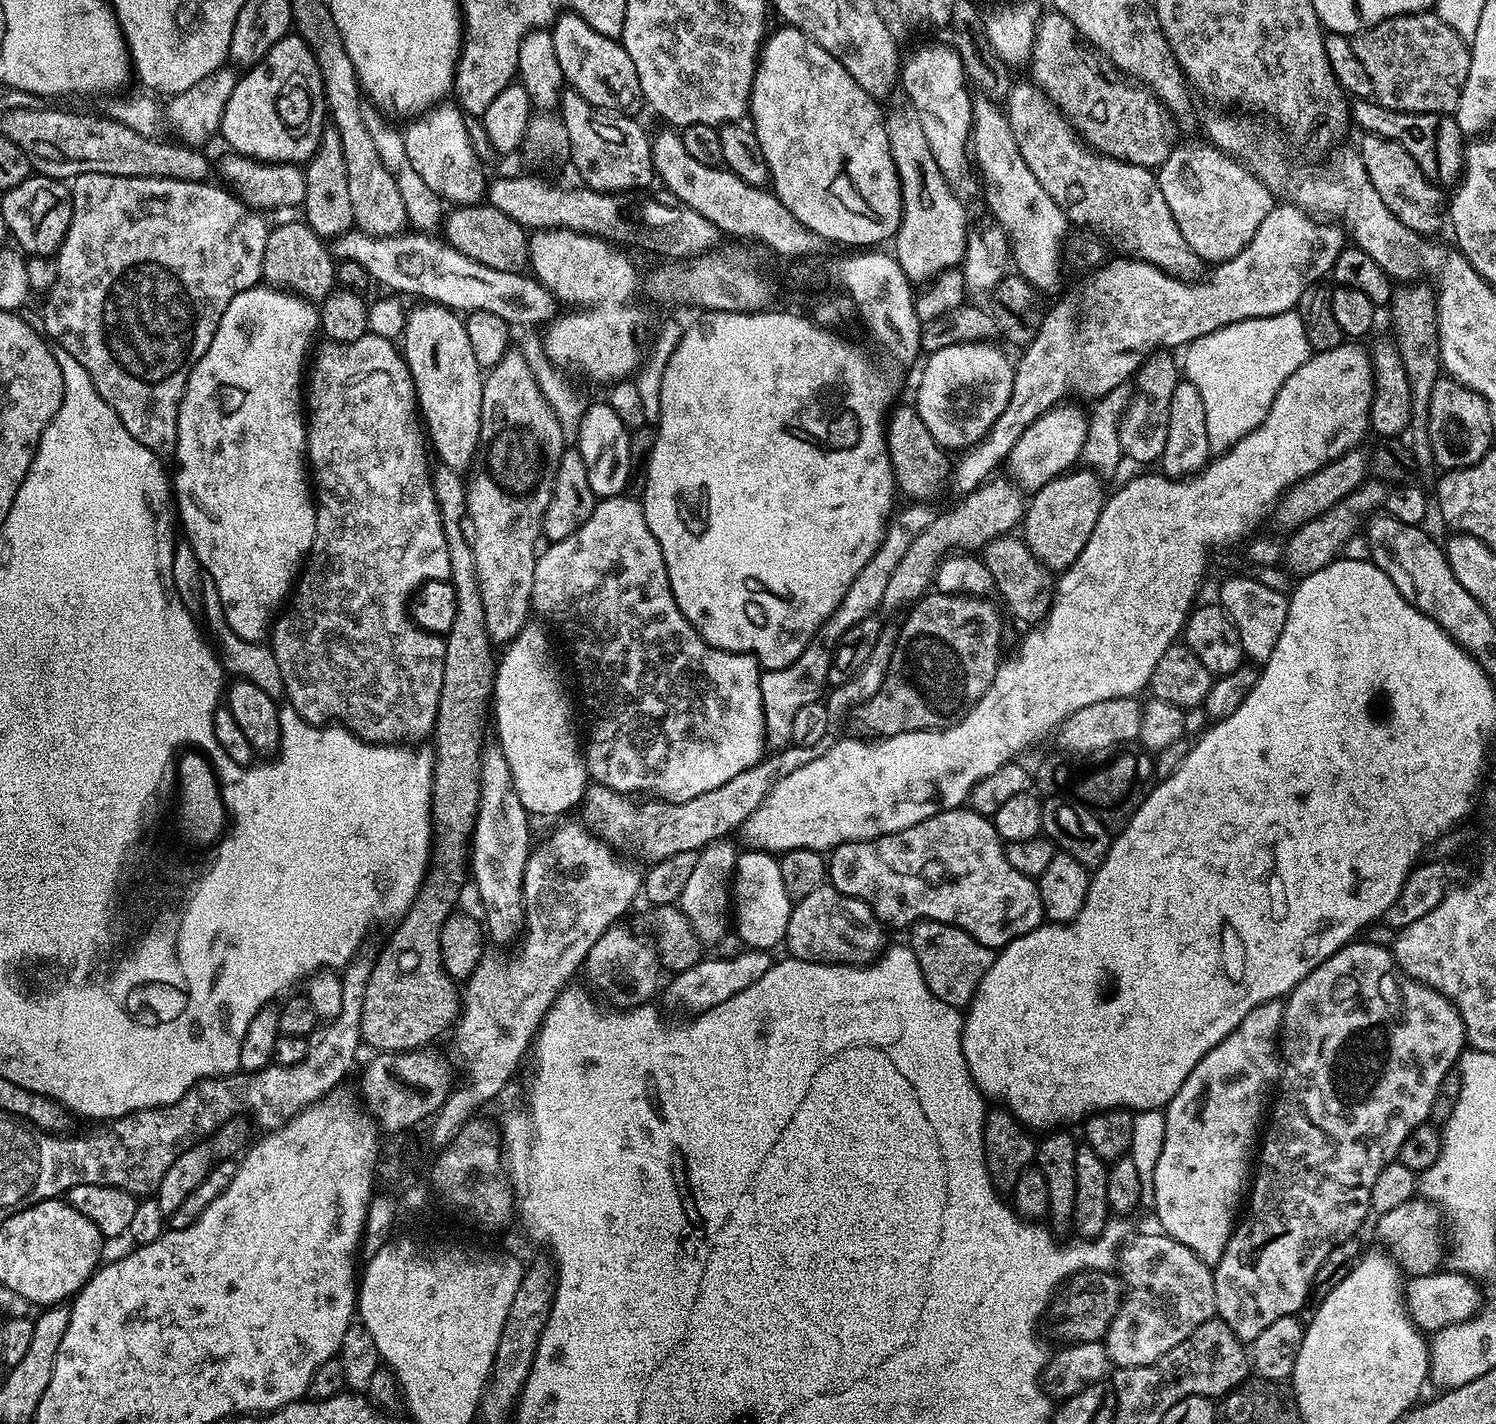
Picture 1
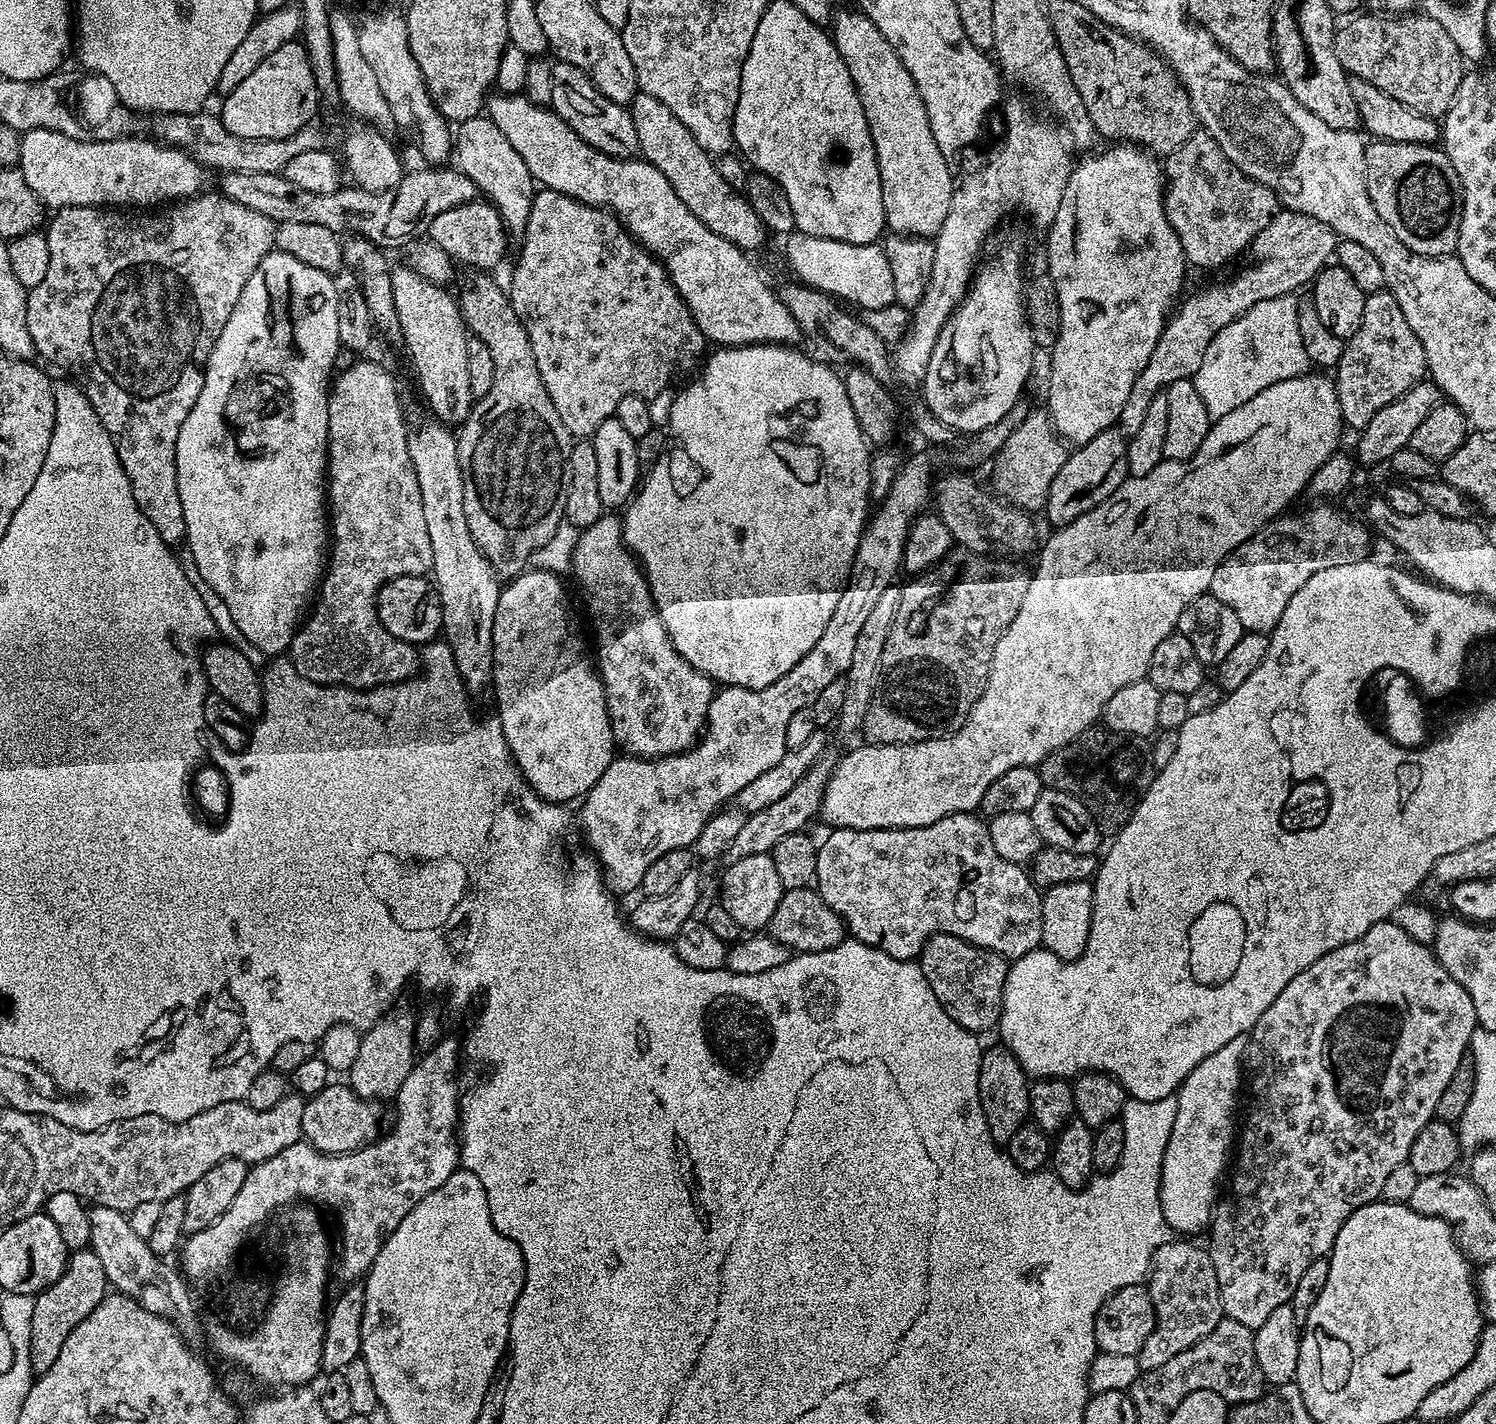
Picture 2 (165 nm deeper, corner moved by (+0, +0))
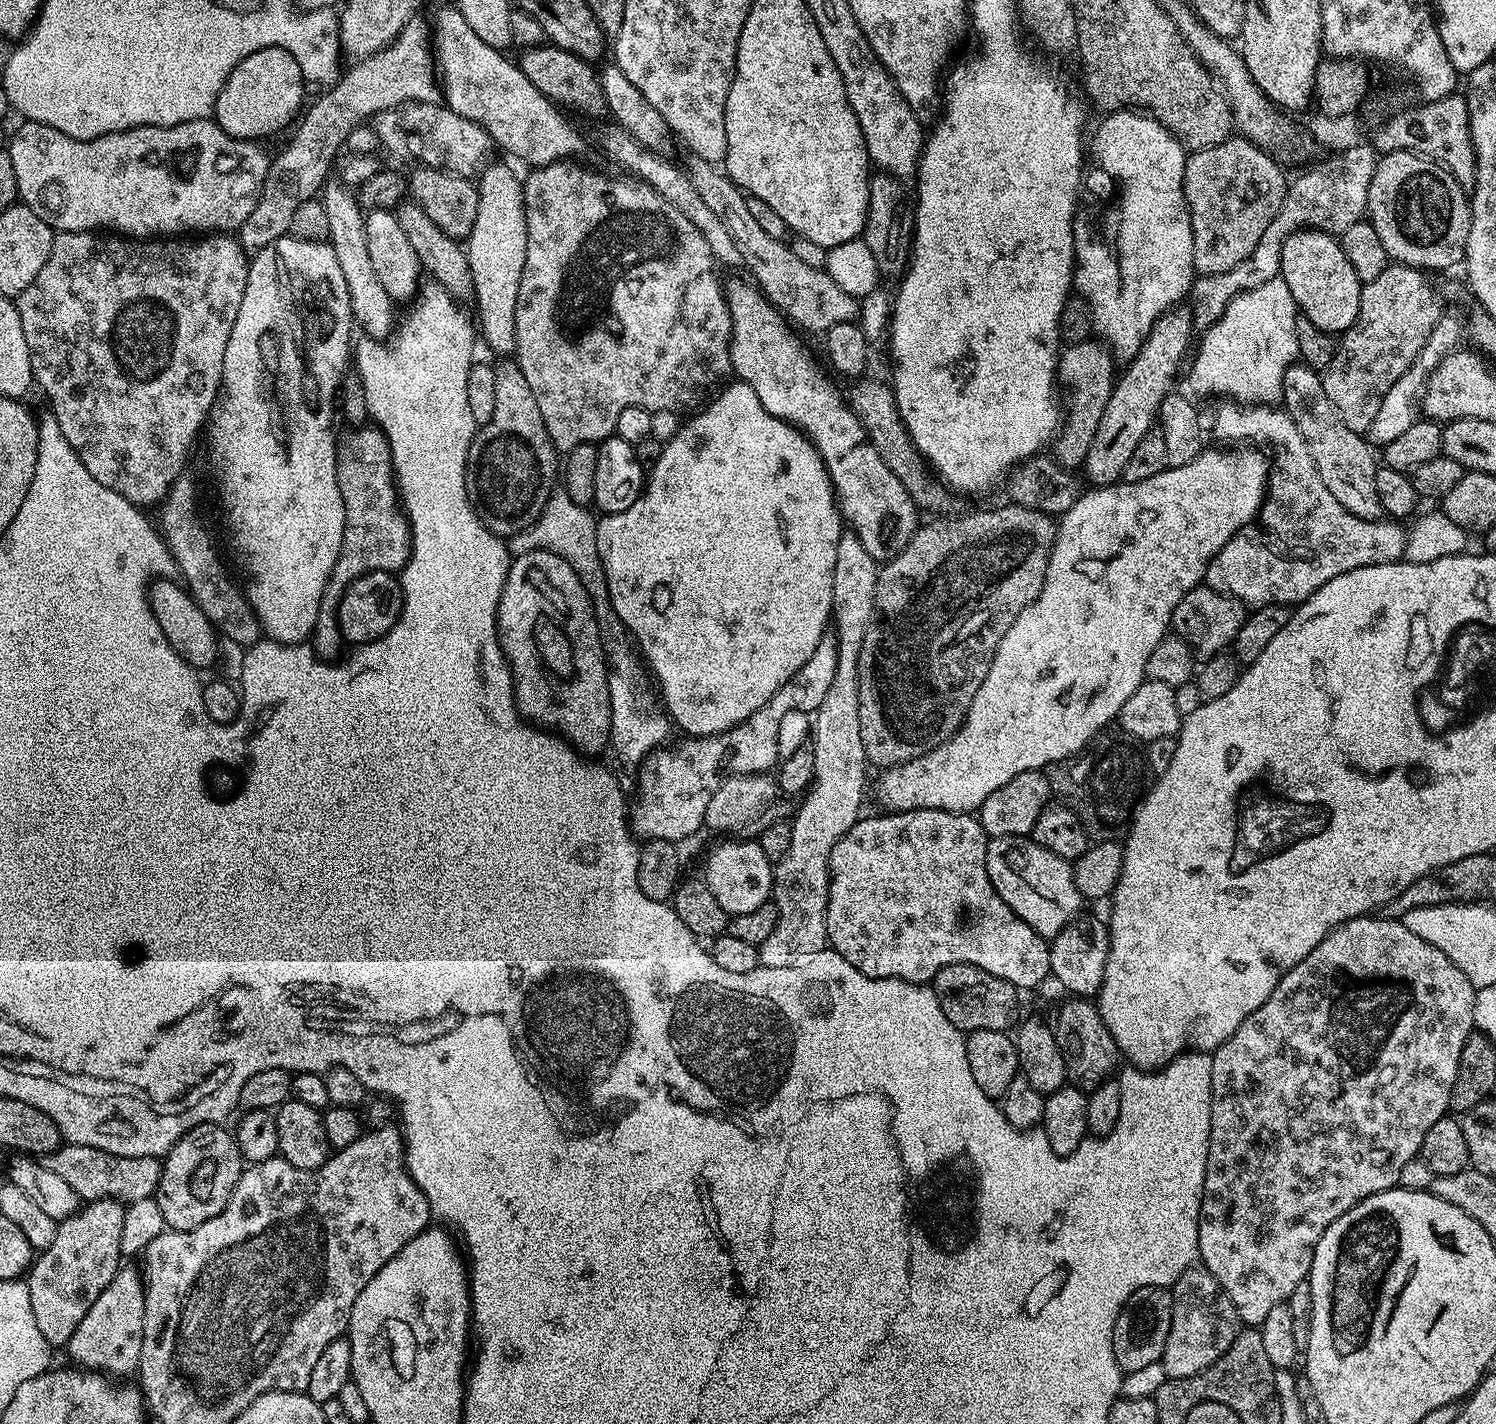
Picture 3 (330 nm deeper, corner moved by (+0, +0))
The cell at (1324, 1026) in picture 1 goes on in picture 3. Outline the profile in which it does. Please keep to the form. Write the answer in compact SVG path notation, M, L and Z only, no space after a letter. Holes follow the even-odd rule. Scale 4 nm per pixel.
M1376 914L1359 916L1339 924L1298 966L1284 973L1278 986L1274 986L1274 994L1211 1053L1210 1138L1204 1154L1204 1197L1198 1222L1199 1263L1222 1286L1230 1302L1234 1302L1234 1310L1245 1325L1258 1326L1274 1306L1287 1304L1294 1288L1307 1281L1314 1250L1328 1227L1359 1200L1397 1187L1402 1166L1419 1157L1426 1130L1449 1111L1450 1090L1458 1074L1458 1058L1462 1058L1462 1042L1474 1031L1472 1019L1477 991L1446 954L1406 930L1403 920L1381 920Z

